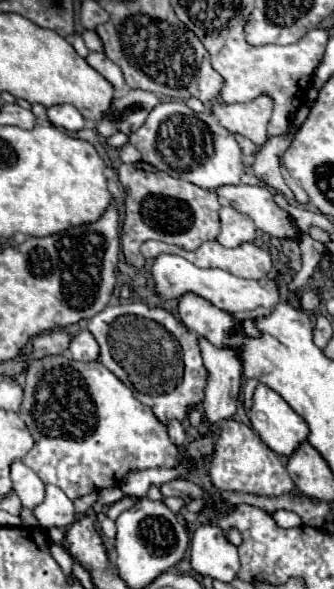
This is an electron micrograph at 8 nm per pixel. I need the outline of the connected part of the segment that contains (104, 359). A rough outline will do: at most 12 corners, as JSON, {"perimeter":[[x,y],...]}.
{"perimeter":[[109,304],[99,362],[163,424],[203,400],[197,336],[167,310]]}

